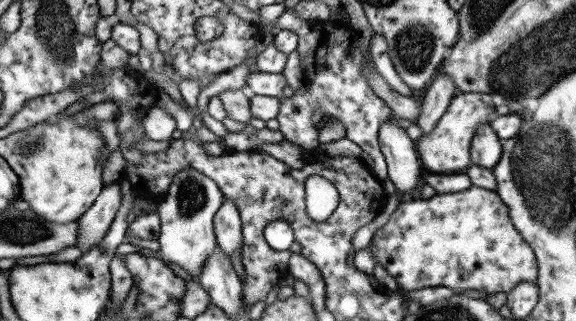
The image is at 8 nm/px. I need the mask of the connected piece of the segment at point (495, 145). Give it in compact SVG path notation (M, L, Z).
M489 123L478 124L470 142L471 163L487 170L493 168L500 159L501 142Z

